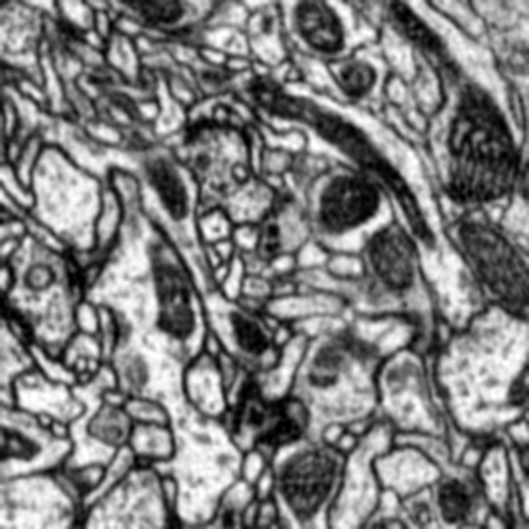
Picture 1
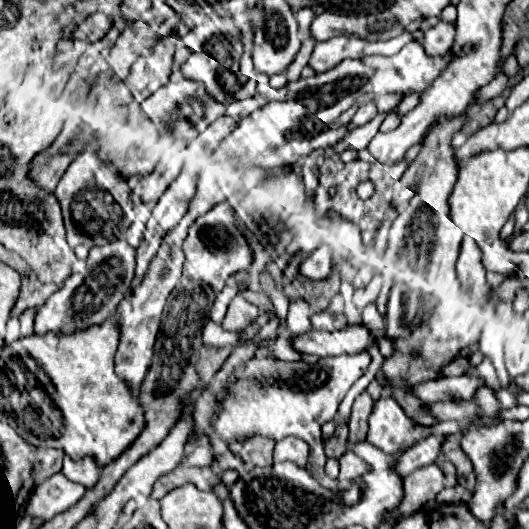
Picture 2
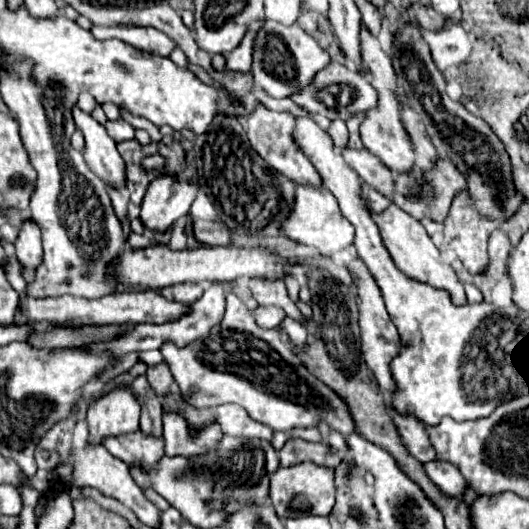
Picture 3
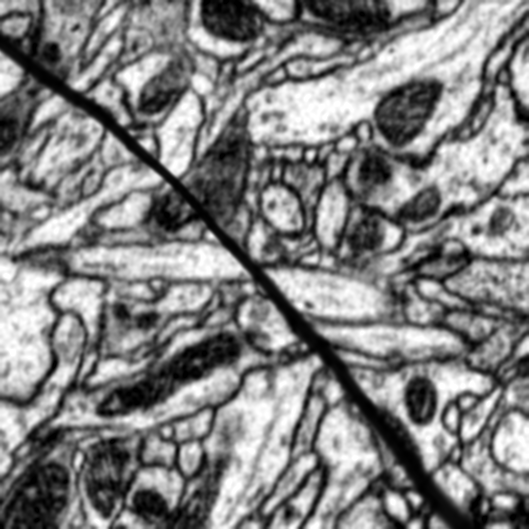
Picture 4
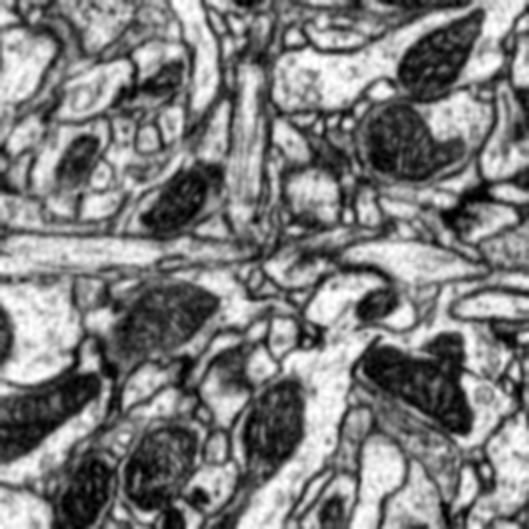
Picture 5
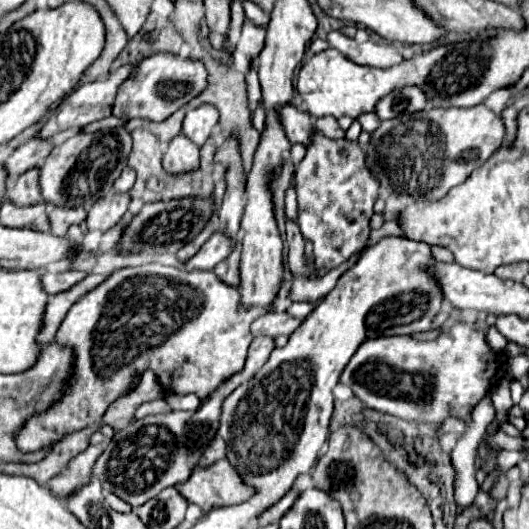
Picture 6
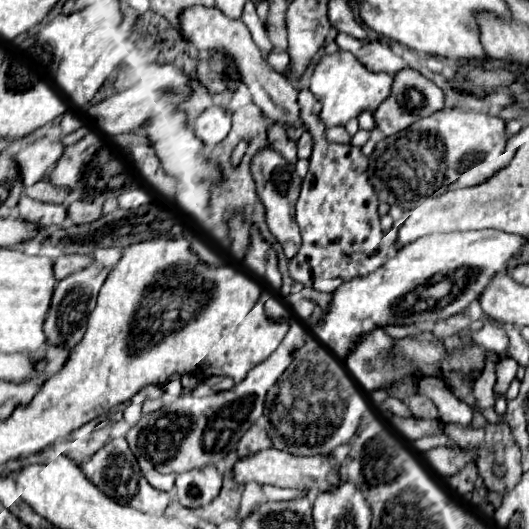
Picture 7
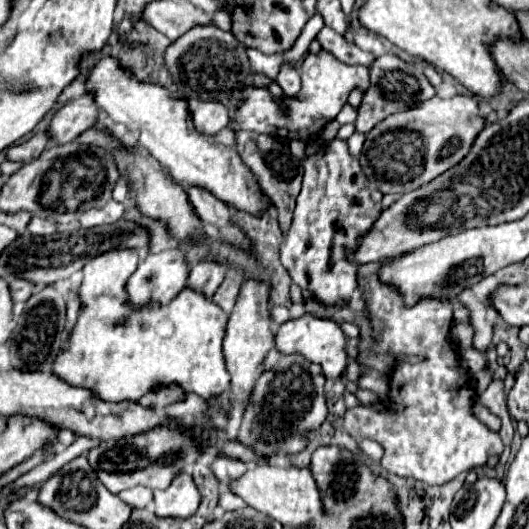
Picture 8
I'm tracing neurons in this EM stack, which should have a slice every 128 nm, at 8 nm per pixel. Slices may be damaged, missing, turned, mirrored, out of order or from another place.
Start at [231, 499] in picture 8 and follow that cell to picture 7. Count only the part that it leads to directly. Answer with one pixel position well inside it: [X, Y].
[272, 494]

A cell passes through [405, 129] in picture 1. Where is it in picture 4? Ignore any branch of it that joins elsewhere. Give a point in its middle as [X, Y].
[69, 190]

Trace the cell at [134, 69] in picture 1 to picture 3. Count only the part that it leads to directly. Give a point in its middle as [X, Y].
[40, 4]

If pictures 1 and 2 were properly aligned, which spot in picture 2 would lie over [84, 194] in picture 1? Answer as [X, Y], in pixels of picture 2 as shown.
[465, 208]

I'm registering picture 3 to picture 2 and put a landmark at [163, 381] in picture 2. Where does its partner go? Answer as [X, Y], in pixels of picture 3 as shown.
[347, 357]

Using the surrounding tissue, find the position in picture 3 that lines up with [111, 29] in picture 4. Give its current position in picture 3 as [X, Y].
[346, 18]

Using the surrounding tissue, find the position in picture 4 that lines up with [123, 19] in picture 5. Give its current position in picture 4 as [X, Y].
[99, 48]

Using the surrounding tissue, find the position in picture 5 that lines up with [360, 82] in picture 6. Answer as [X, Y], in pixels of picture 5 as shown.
[334, 70]

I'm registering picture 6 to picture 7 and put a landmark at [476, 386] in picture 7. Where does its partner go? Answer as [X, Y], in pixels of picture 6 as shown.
[467, 382]

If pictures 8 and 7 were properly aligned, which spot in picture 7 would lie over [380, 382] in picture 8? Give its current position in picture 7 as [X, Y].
[391, 381]

